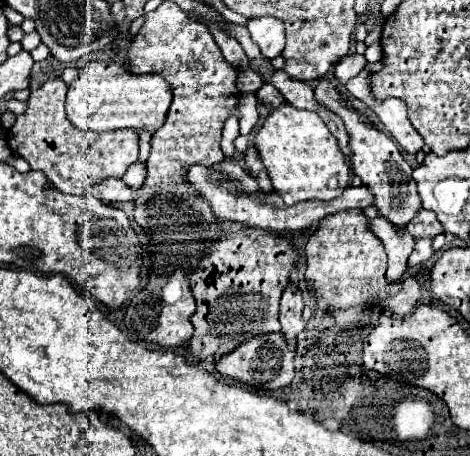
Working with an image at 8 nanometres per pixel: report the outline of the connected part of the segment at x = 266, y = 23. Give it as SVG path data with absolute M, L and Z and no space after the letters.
M256 17L248 21L248 31L264 57L274 59L284 49L284 23L276 17Z

